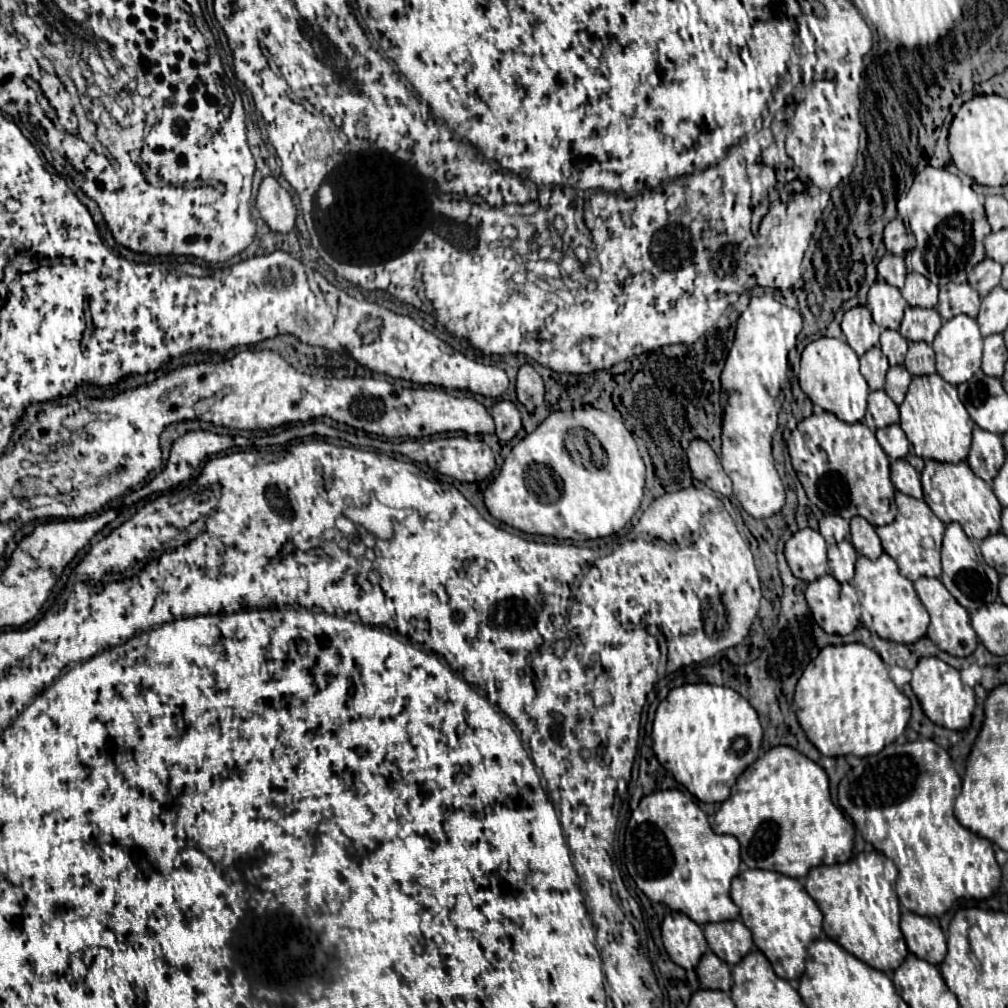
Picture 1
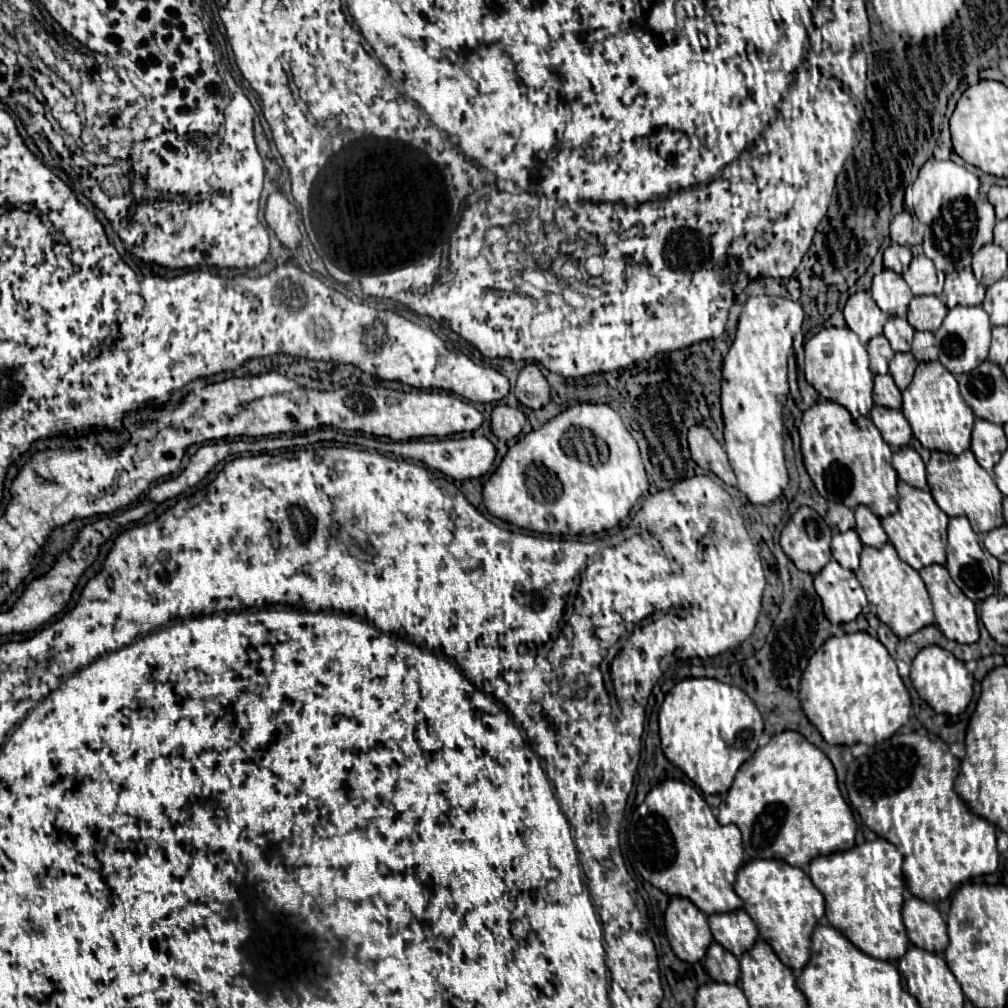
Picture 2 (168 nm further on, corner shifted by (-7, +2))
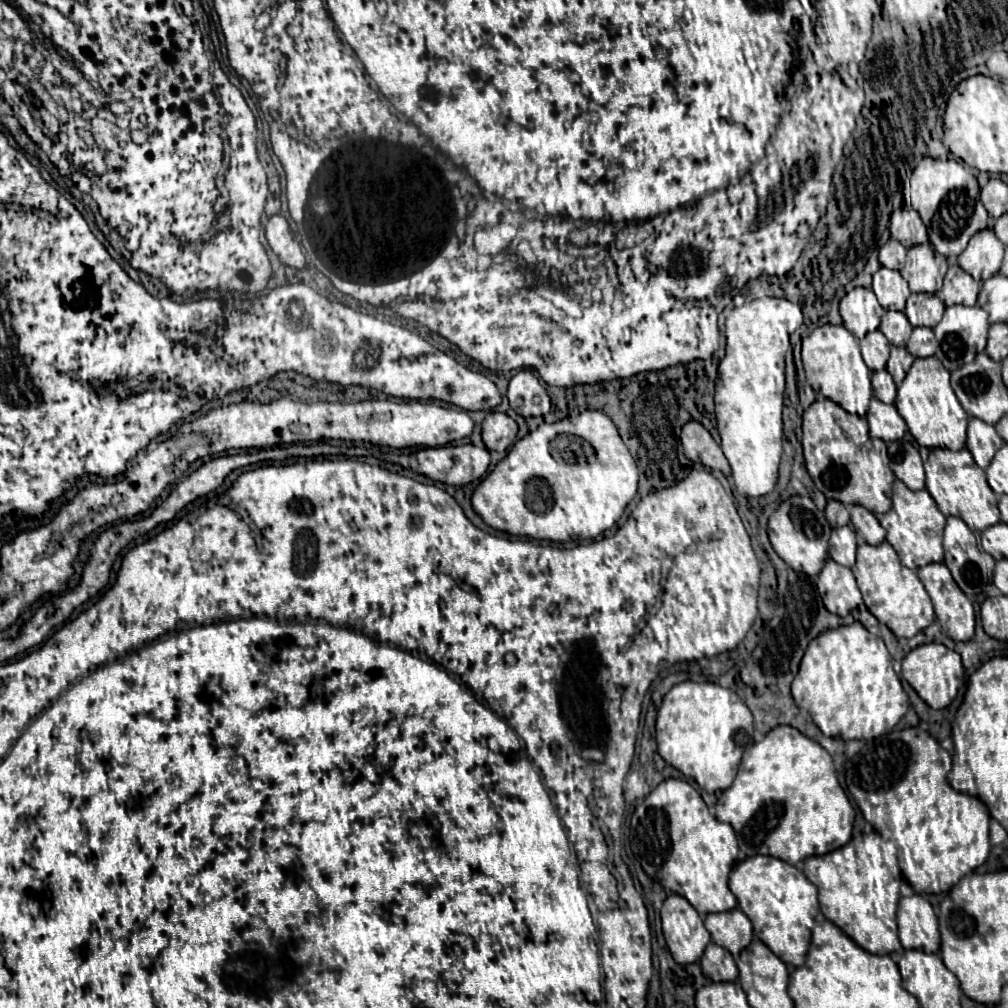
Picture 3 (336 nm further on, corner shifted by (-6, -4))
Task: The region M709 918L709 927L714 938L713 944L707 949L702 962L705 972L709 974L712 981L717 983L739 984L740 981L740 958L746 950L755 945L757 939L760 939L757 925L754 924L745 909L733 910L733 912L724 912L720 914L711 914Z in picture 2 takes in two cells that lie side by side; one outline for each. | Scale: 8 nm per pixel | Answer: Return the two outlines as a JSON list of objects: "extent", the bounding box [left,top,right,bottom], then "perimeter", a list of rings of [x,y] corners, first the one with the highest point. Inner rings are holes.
[{"extent":[708,907,760,959],"perimeter":[[[743,907],[733,912],[711,914],[708,918],[714,941],[737,959],[742,958],[743,953],[760,939],[757,925]]]},{"extent":[701,941,740,984],"perimeter":[[[713,941],[707,949],[707,955],[701,961],[705,972],[712,981],[717,983],[739,984],[740,959],[735,958],[731,952],[725,950],[721,944]]]}]

